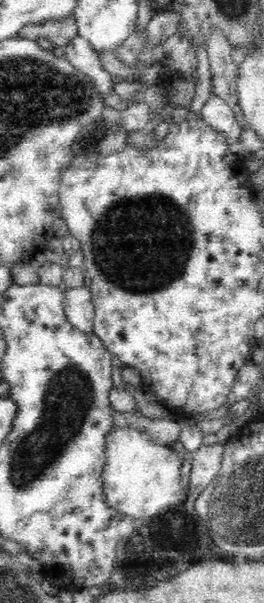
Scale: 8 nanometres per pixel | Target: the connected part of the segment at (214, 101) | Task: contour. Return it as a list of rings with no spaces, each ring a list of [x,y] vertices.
[[[213,80],[208,101],[206,101],[200,114],[204,117],[208,125],[212,125],[214,130],[224,133],[224,136],[226,136],[230,142],[240,141],[243,137],[241,136],[243,128],[237,122],[235,112],[228,102],[226,102],[226,99],[221,96],[221,93],[215,90]]]

